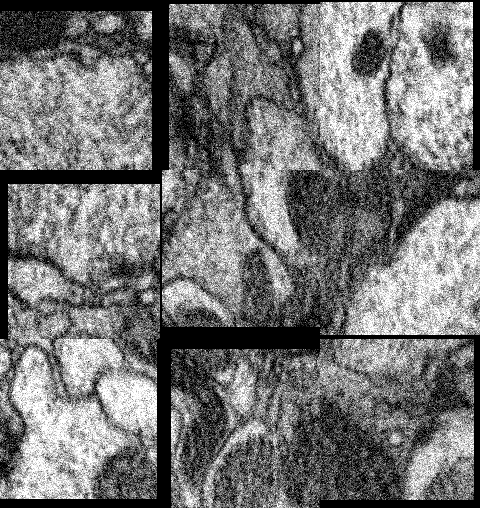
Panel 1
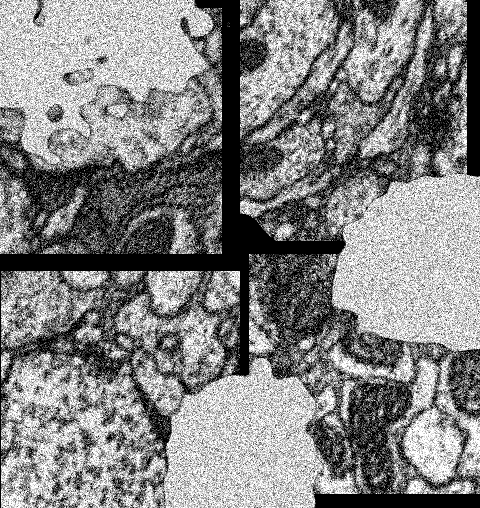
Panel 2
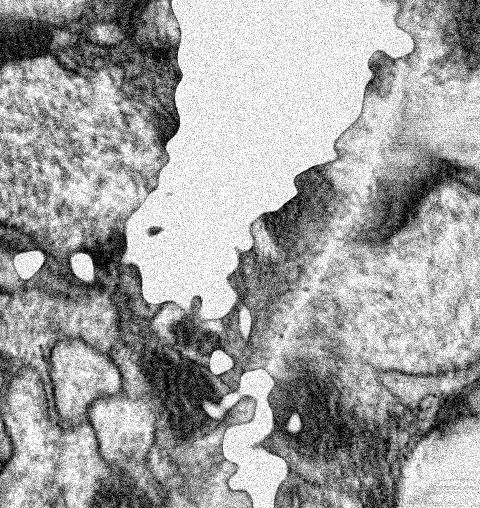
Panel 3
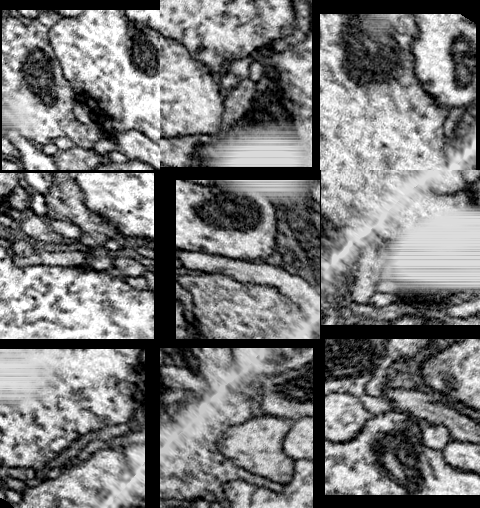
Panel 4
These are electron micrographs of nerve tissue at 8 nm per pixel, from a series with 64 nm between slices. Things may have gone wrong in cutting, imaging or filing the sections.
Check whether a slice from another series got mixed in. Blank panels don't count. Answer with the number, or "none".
none

